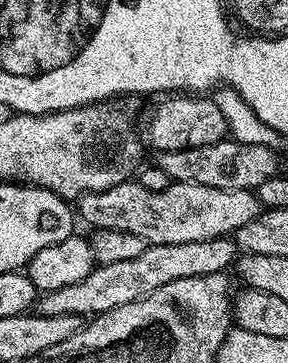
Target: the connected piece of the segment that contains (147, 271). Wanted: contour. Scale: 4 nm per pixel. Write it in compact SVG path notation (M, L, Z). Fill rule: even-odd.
M228 237L190 241L182 245L153 243L141 249L138 257L130 257L130 261L101 263L74 285L66 285L66 289L43 292L38 299L38 311L41 315L98 316L103 311L118 309L118 305L130 305L130 301L140 299L154 289L166 285L166 281L178 281L178 277L202 277L219 271L227 272L237 258L238 248Z

